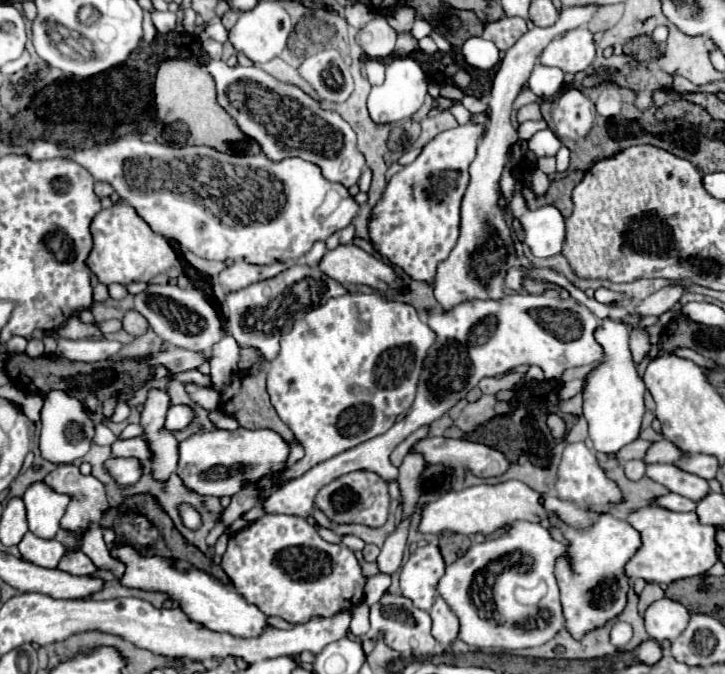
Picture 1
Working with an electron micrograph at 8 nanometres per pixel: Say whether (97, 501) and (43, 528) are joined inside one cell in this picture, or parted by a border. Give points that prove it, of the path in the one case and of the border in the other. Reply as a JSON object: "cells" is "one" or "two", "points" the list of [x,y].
{"cells":"two","points":[[44,481],[51,490],[68,496],[69,505],[65,510],[64,516],[61,518],[60,527]]}

